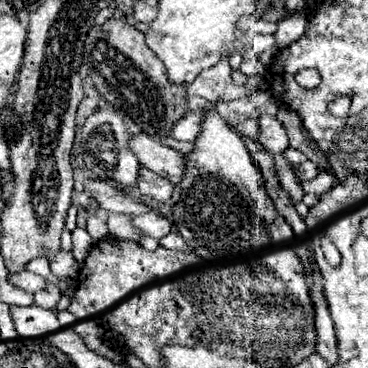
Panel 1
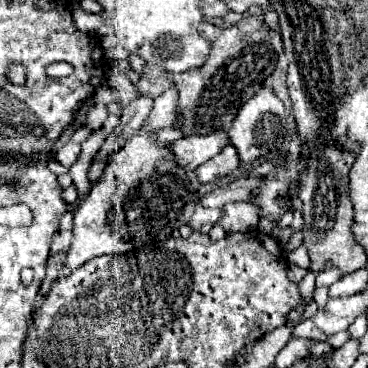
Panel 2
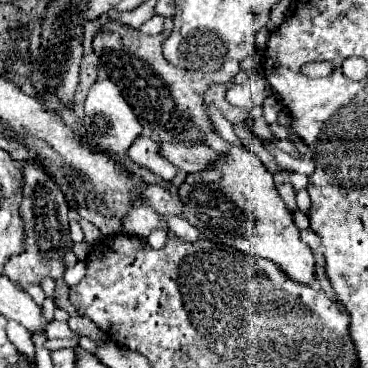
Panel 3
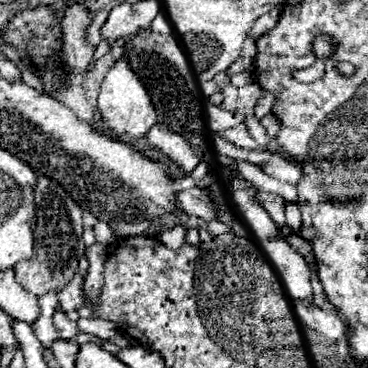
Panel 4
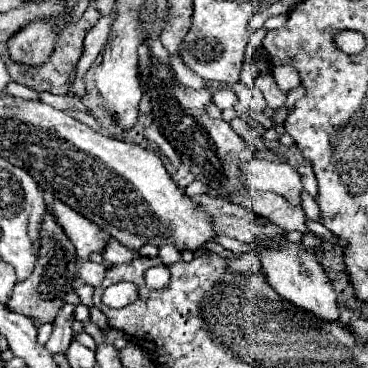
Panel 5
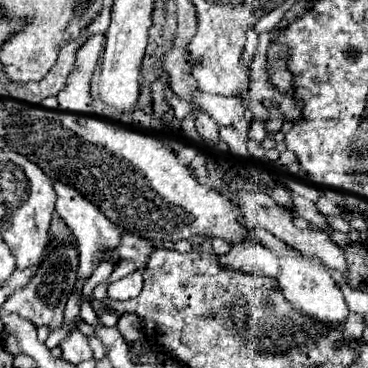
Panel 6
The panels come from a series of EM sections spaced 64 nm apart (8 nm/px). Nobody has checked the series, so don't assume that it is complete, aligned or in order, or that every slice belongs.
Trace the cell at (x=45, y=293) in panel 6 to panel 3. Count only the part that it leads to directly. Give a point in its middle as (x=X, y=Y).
(x=47, y=230)

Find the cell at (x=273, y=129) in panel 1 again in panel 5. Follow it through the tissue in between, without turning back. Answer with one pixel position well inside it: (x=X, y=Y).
(x=287, y=78)

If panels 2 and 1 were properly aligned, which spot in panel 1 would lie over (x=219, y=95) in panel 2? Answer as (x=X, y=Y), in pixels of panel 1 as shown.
(x=152, y=106)

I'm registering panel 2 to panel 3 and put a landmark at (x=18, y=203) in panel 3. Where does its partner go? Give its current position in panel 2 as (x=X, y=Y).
(x=349, y=203)

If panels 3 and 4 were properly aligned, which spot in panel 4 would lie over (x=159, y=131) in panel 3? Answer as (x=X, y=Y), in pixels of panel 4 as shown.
(x=175, y=124)

